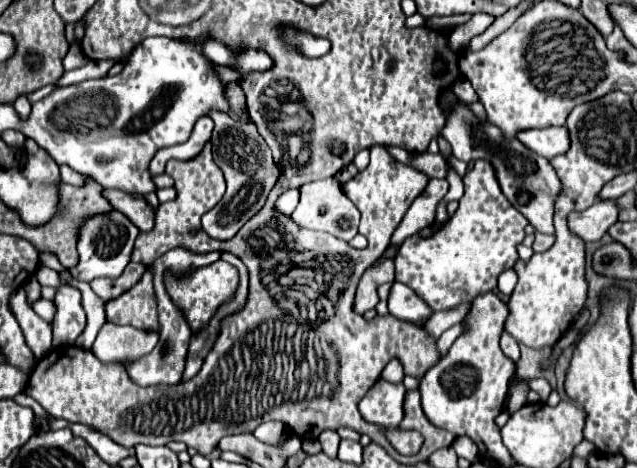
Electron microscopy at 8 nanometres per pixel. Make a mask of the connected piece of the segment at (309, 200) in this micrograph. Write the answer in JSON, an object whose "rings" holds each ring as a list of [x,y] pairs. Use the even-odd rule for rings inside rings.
{"rings":[[[335,178],[309,182],[309,184],[301,186],[299,192],[301,192],[299,206],[291,214],[295,224],[299,224],[301,228],[309,228],[309,230],[325,230],[346,242],[356,236],[360,223],[360,212],[355,204],[341,192],[341,184]]]}

